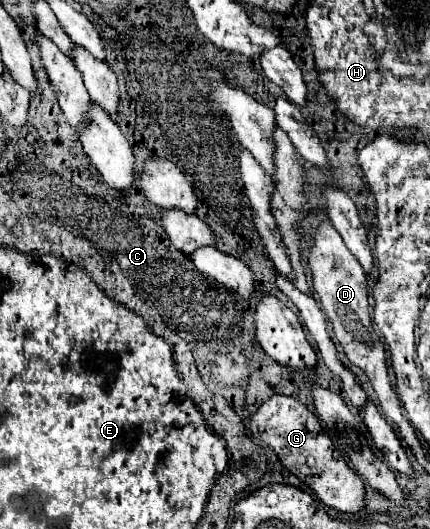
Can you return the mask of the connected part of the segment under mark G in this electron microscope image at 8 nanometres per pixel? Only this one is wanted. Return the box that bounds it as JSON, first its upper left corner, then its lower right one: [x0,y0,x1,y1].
[251,395,365,513]

